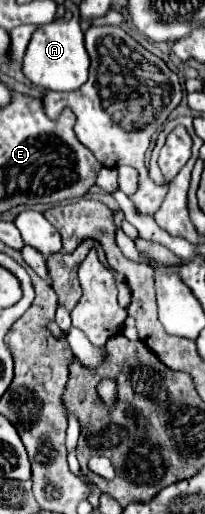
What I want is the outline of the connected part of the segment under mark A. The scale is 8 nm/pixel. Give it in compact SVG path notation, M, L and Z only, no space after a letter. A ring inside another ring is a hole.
M72 17L70 21L54 21L38 27L32 35L30 45L26 49L22 71L34 83L50 91L76 91L88 81L88 67L90 57L84 47L84 33L80 31L78 19Z

